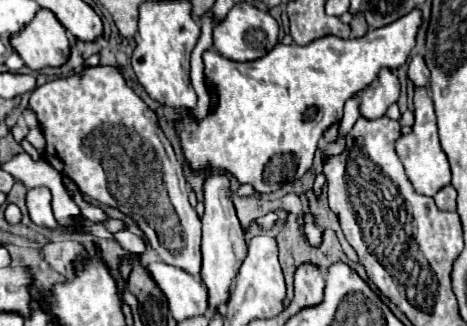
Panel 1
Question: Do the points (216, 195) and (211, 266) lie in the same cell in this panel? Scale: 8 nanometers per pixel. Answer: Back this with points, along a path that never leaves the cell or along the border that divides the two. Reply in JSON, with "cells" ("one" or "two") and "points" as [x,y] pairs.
{"cells":"one","points":[[216,231]]}

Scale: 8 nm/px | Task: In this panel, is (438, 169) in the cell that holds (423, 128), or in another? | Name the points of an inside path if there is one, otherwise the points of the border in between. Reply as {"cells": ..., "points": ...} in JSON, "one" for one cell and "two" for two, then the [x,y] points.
{"cells":"one","points":[[421,150]]}

